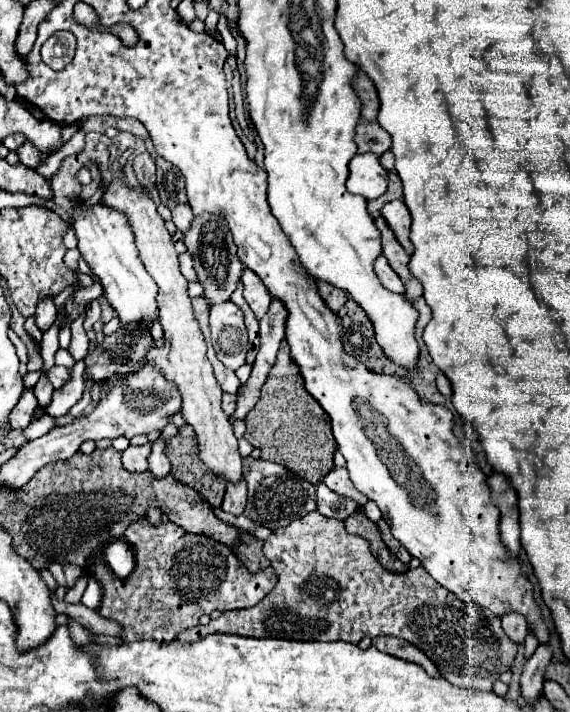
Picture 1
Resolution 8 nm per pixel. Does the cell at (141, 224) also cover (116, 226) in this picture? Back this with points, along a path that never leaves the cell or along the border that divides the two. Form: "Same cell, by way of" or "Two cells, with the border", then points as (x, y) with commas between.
Two cells, with the border (102, 202), (123, 213), (123, 216), (126, 216), (127, 224), (132, 228), (132, 233), (134, 234), (135, 244), (139, 253), (138, 257), (152, 278)

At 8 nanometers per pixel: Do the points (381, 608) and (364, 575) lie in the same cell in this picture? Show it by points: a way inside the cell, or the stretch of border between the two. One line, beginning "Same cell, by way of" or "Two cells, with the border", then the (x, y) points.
Same cell, by way of (379, 589)

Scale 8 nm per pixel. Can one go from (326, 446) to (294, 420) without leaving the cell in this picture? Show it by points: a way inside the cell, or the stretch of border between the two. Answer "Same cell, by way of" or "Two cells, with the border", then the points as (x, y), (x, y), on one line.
Same cell, by way of (324, 452)

